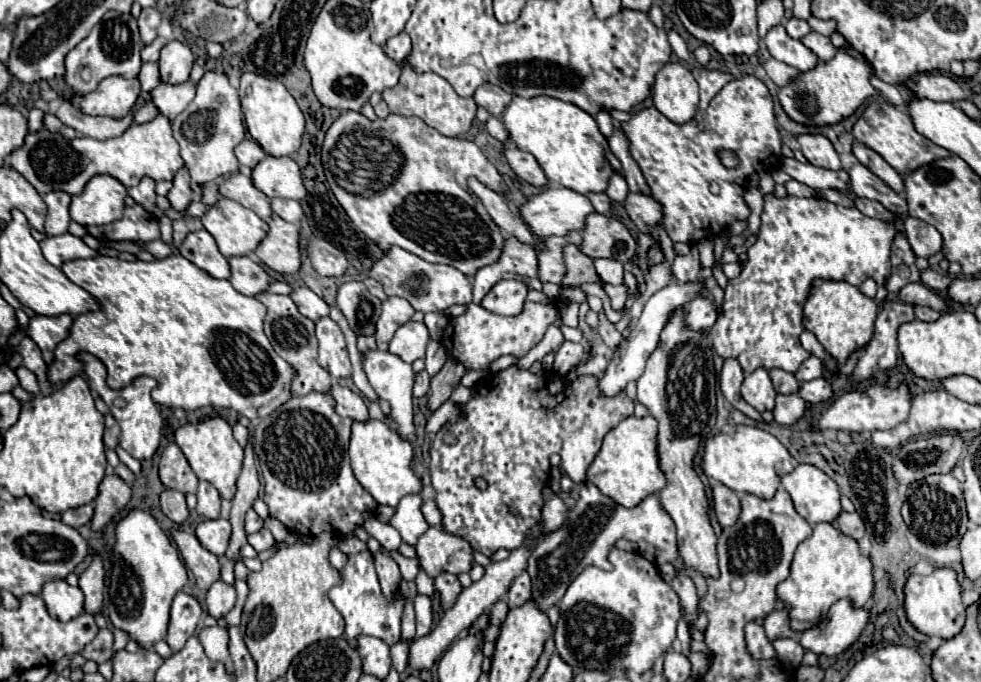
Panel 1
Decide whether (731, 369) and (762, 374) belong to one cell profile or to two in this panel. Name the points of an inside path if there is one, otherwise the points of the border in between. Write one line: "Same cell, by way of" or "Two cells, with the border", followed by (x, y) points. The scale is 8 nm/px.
Two cells, with the border (745, 375), (741, 387), (741, 395), (751, 407), (754, 407), (761, 413)

